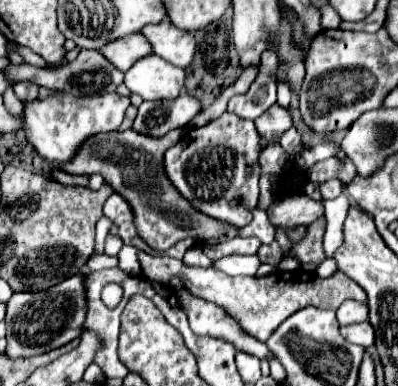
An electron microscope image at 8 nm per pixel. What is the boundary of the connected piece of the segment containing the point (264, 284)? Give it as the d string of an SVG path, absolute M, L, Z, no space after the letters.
M144 251L138 253L138 261L140 261L144 275L150 277L152 281L160 279L162 283L168 283L172 275L182 277L182 281L190 293L194 293L196 297L202 297L206 301L214 301L216 305L222 305L234 319L240 321L240 325L246 333L252 333L260 341L266 341L284 319L288 319L292 313L296 313L298 309L304 309L308 305L320 307L320 309L338 309L342 305L342 301L346 301L346 299L368 303L366 291L356 281L352 281L350 277L344 277L342 273L322 279L318 275L310 275L304 271L292 271L292 273L274 271L266 277L256 279L256 277L228 277L216 269L186 267L182 261L176 261L170 257L160 257L160 255L152 257Z

